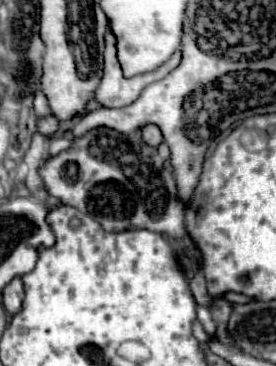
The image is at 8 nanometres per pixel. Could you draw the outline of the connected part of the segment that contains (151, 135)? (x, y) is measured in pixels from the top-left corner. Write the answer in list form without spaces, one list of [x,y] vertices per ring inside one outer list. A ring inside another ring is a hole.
[[[144,125],[142,127],[142,139],[152,145],[152,147],[158,147],[162,143],[162,133],[156,125]]]

